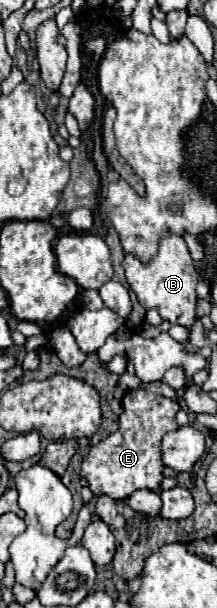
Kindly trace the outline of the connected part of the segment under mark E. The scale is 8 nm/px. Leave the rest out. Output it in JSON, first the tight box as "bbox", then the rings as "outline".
{"bbox":[80,389,180,501],"outline":[[[132,389],[122,397],[122,415],[120,427],[116,433],[108,435],[100,443],[92,445],[88,455],[82,461],[80,475],[88,479],[88,487],[94,495],[108,495],[116,501],[128,499],[136,489],[148,489],[156,495],[162,493],[164,481],[164,461],[160,457],[160,441],[164,433],[176,431],[176,413],[180,411],[178,403],[158,395],[150,389]]]}

